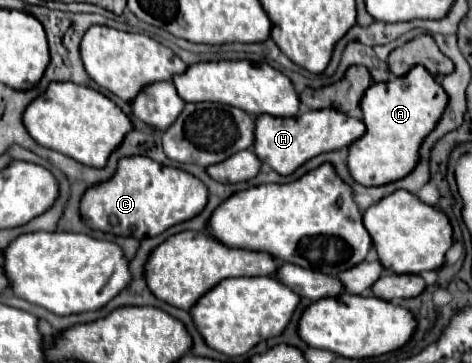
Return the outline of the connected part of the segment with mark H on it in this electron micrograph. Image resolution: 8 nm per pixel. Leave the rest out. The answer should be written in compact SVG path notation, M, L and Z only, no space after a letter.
M318 109L306 111L294 117L272 117L272 115L258 115L256 117L256 131L254 131L254 153L256 157L270 165L280 175L290 175L298 165L304 161L334 149L344 149L362 133L366 131L360 119L352 119L346 113L336 113L336 109Z

